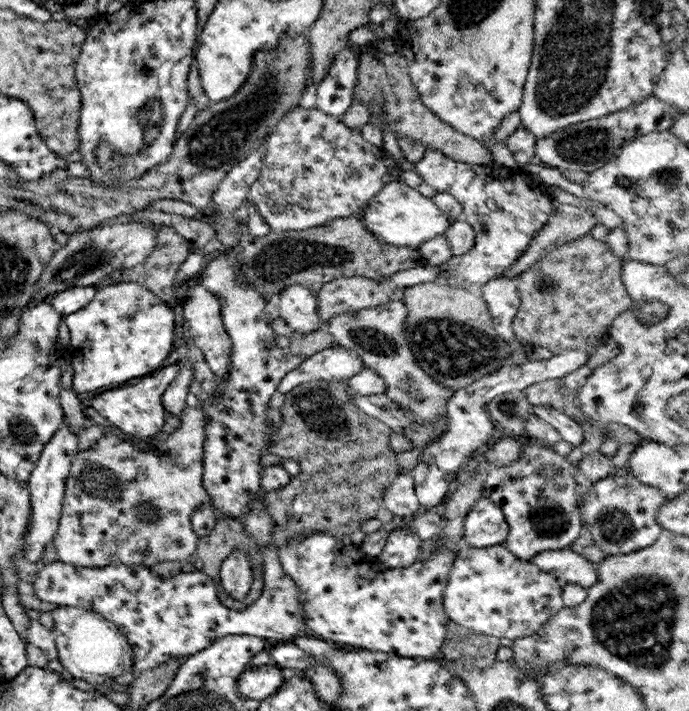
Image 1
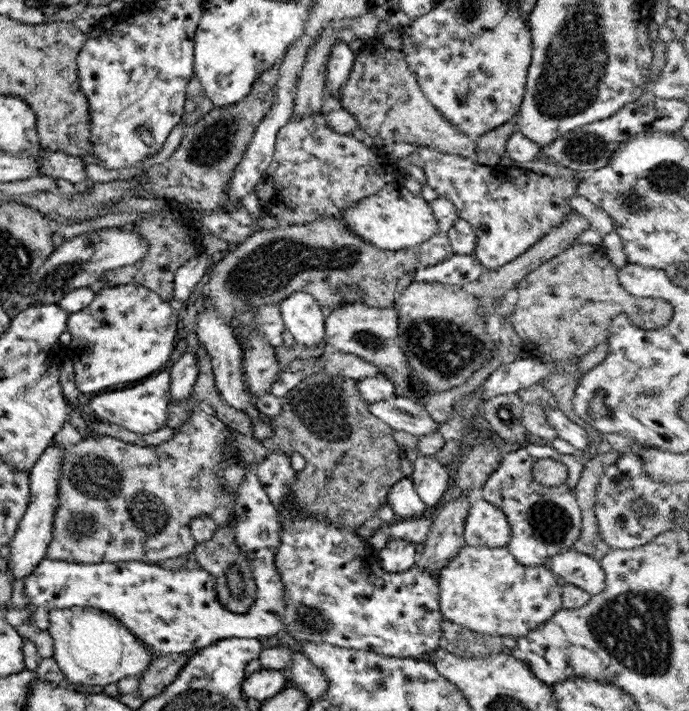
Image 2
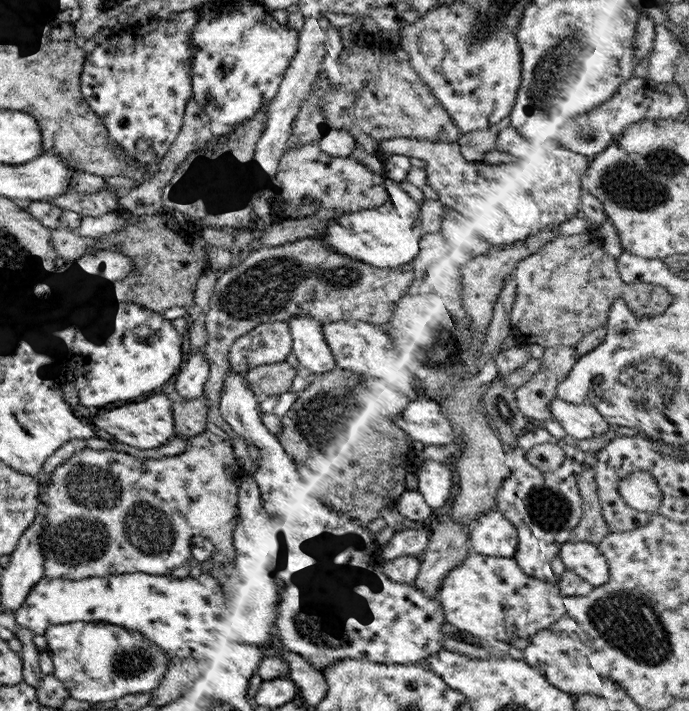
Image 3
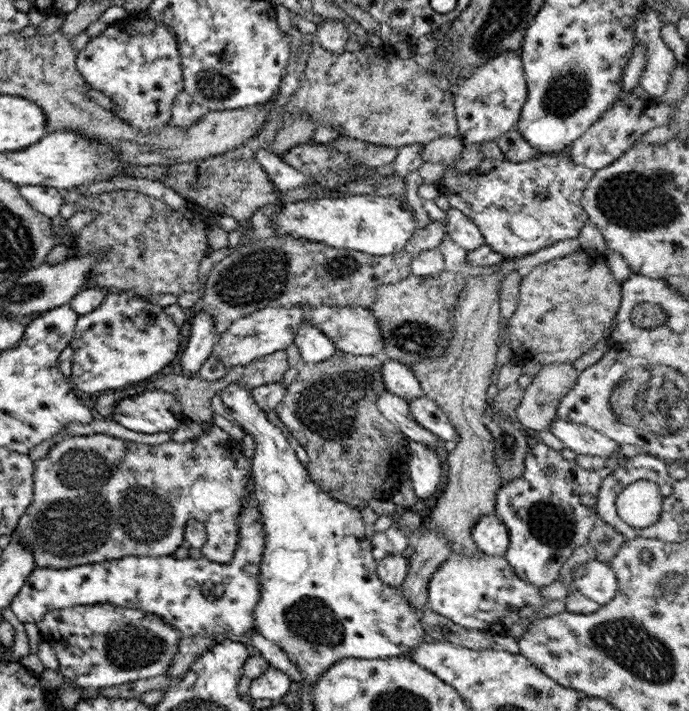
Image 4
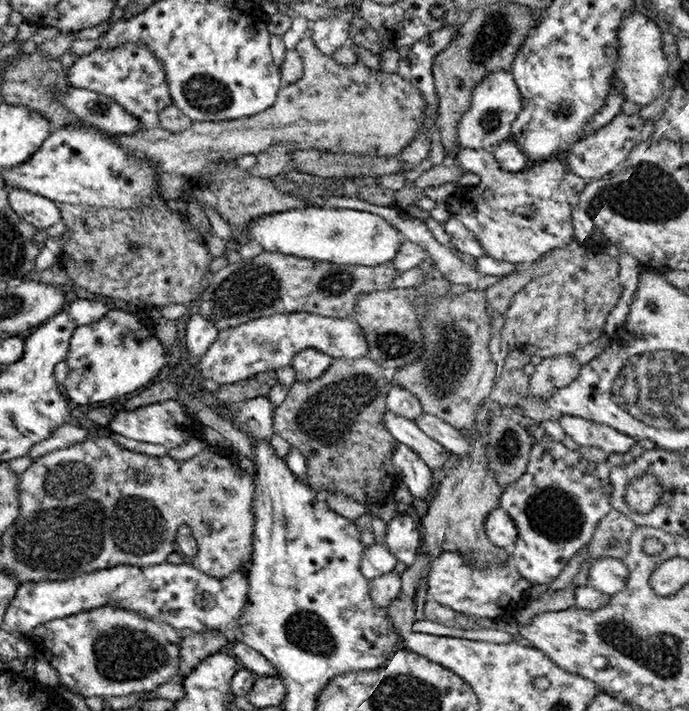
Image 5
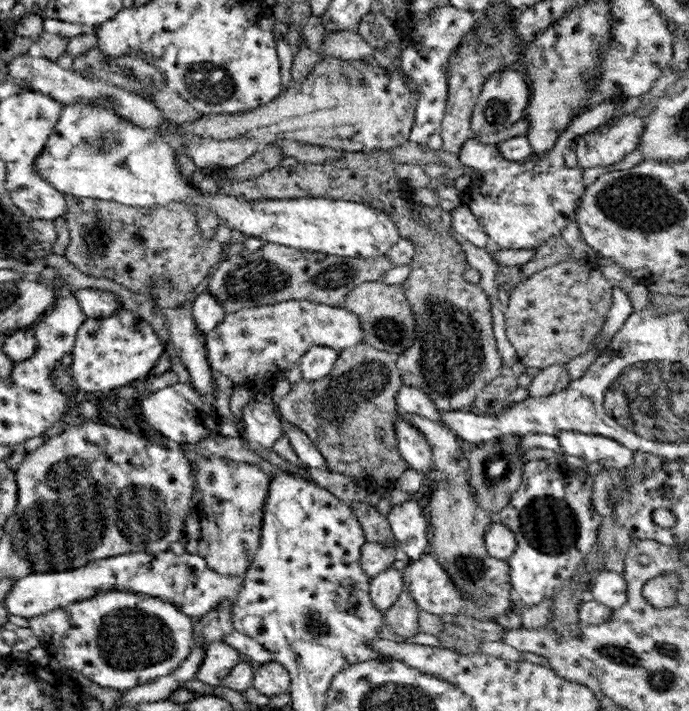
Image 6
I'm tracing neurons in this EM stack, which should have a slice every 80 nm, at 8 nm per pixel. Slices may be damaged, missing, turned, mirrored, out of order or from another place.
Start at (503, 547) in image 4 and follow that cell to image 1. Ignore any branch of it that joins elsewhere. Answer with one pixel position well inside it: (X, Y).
(484, 526)

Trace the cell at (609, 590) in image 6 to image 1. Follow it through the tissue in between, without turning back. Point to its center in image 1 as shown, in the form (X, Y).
(566, 564)

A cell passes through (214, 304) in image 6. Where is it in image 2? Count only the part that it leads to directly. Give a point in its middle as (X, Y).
(185, 371)

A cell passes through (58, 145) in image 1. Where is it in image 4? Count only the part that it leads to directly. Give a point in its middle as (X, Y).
(41, 68)

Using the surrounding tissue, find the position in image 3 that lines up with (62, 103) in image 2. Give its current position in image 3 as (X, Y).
(64, 118)

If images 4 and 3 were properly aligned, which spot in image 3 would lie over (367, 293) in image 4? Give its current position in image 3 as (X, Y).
(369, 308)

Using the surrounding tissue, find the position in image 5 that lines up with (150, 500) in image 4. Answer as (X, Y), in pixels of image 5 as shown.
(144, 510)

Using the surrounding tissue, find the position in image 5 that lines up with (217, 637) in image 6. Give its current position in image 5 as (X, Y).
(211, 647)

